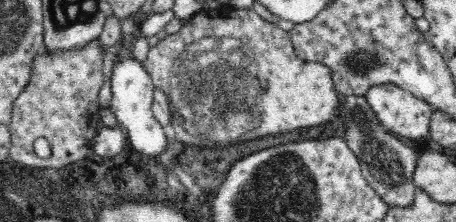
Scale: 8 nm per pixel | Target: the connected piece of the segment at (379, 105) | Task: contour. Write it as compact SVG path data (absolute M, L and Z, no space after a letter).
M395 84L373 85L364 96L385 131L409 139L428 137L431 104Z

